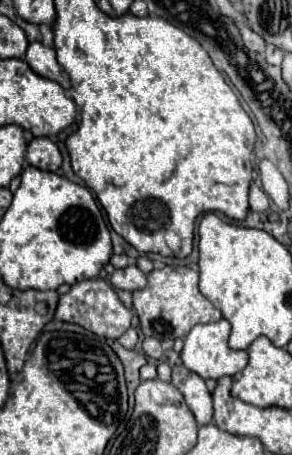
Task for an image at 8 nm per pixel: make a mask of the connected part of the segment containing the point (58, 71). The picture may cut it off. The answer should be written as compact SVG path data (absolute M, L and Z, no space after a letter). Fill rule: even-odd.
M31 42L25 54L25 62L31 66L31 70L43 78L49 78L57 84L61 84L65 90L69 90L69 76L65 70L59 66L55 58L55 50L43 46L41 42Z

